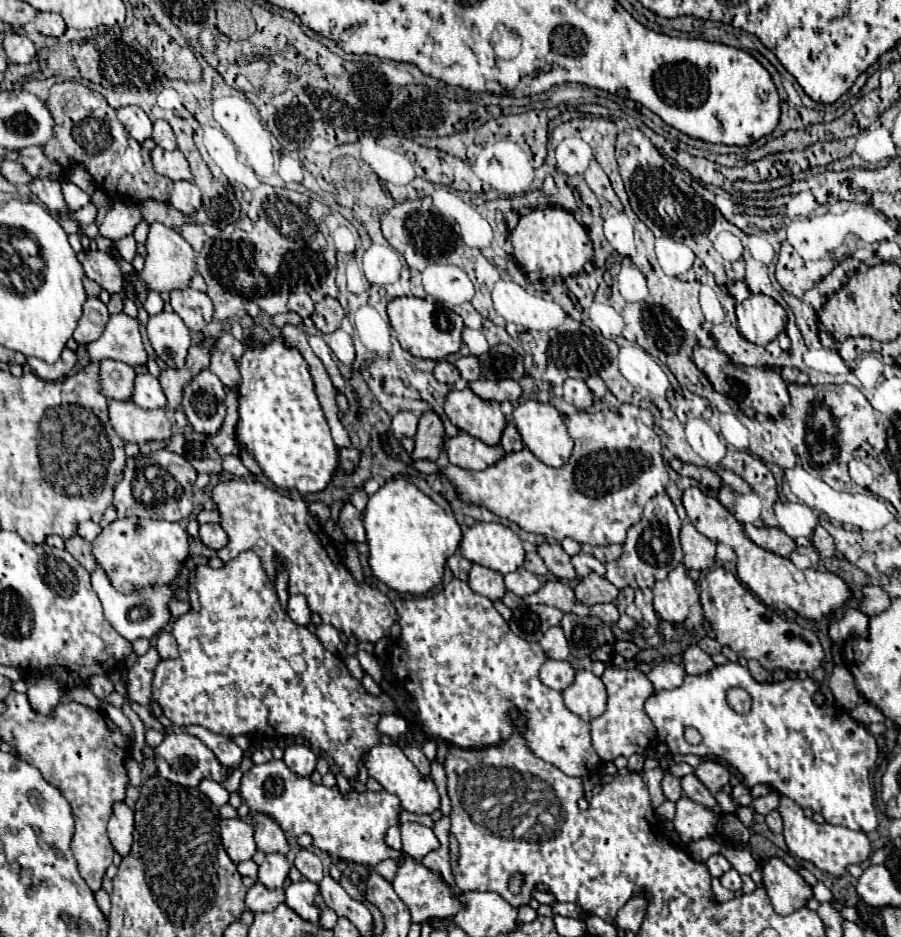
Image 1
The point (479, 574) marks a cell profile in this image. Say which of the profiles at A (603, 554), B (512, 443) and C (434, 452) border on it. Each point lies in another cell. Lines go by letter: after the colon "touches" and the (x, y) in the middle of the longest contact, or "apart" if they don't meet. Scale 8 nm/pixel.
A: apart
B: apart
C: apart

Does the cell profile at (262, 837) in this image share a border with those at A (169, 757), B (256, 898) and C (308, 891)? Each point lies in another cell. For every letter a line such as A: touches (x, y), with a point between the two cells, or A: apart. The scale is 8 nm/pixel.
A: apart
B: apart
C: apart

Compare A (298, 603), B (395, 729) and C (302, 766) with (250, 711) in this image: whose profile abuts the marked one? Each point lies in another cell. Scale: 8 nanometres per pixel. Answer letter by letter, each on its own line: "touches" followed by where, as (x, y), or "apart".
A: touches (293, 620)
B: touches (379, 719)
C: touches (309, 744)

